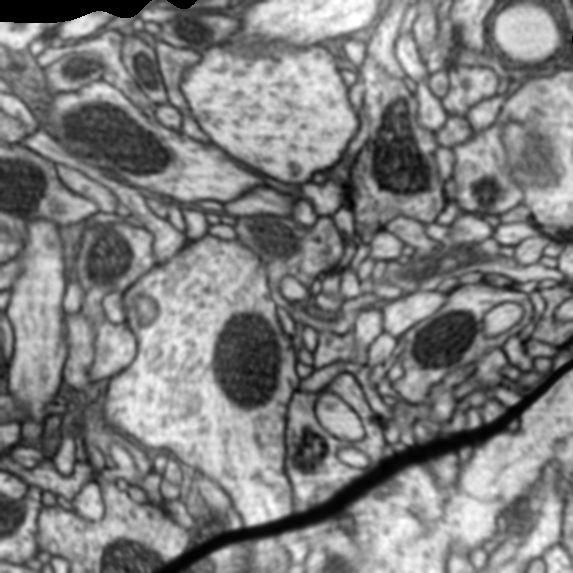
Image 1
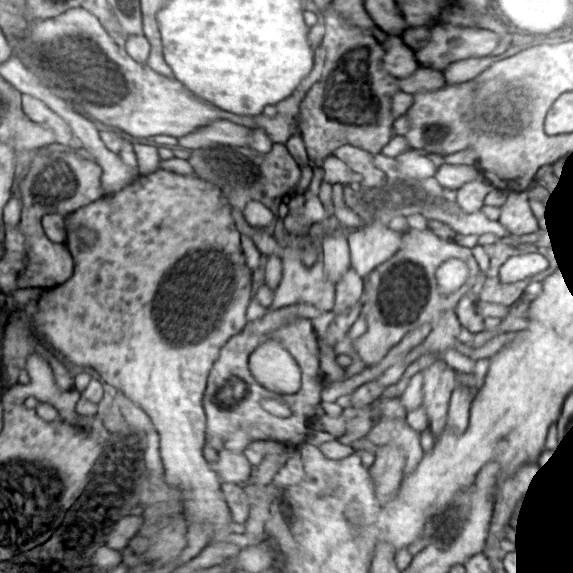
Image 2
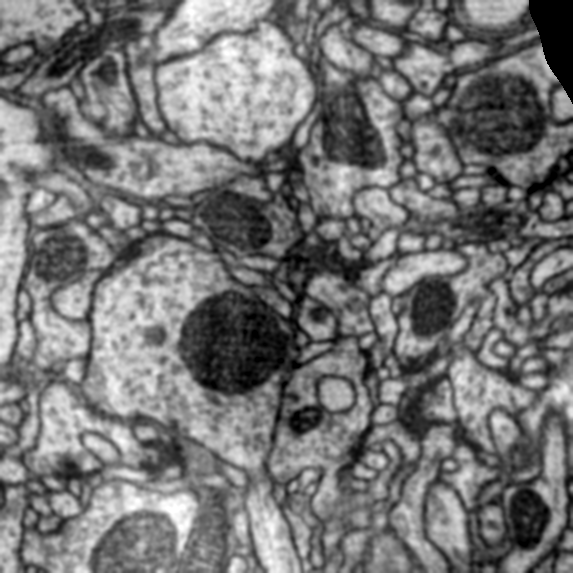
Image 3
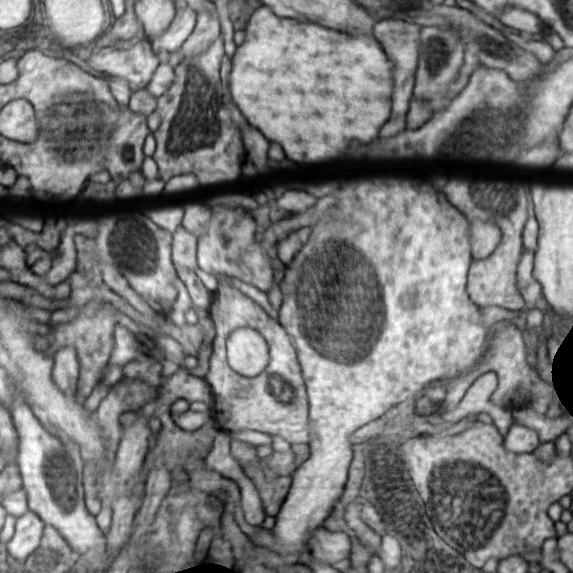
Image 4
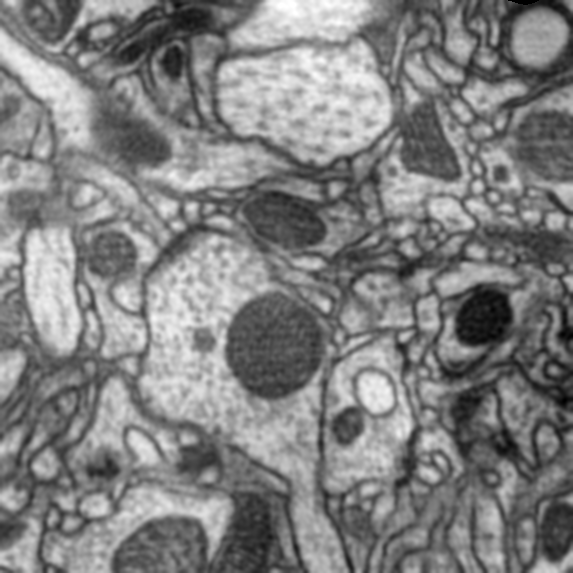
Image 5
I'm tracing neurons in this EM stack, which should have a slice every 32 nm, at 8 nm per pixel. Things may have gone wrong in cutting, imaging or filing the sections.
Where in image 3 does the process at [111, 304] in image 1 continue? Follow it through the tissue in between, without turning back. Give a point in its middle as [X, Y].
[73, 300]

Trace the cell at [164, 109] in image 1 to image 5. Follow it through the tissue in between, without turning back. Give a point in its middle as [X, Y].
[191, 117]

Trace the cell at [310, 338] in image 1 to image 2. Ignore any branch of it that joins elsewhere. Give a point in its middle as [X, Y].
[274, 267]

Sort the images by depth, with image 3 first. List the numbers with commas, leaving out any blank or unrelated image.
3, 5, 4, 2, 1

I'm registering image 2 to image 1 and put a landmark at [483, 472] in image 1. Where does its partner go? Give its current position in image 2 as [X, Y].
[423, 479]

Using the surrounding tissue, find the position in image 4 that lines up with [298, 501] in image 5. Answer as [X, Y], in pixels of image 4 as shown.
[339, 449]

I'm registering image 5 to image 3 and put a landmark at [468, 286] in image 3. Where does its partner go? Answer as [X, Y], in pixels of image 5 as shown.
[524, 304]

